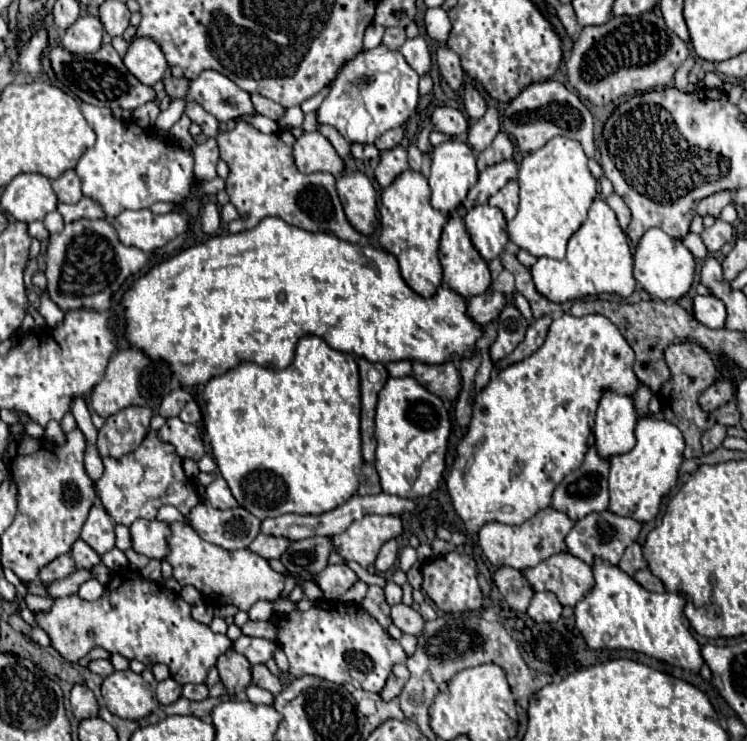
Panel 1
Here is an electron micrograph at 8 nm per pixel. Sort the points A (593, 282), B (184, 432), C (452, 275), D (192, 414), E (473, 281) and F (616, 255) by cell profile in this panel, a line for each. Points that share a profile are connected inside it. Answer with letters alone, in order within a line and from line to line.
A F
B
C E
D

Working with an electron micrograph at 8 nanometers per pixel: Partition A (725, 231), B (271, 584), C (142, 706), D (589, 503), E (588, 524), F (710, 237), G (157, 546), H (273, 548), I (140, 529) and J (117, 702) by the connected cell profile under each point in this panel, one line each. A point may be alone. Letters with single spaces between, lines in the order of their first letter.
A F
B
C J
D
E
G I
H

